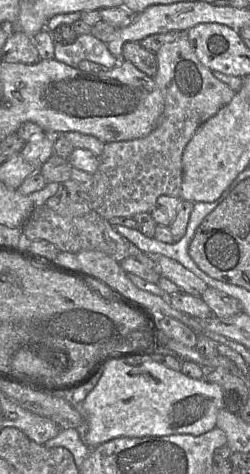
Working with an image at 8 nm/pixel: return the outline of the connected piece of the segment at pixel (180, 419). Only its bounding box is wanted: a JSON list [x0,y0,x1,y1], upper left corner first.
[77,359,223,448]

